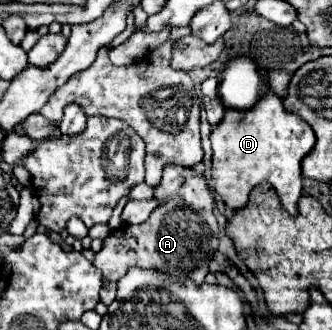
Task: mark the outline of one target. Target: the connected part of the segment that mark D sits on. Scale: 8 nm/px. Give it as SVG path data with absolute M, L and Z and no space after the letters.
M268 90L258 104L254 104L254 108L242 112L242 110L234 110L230 108L222 122L212 130L210 134L212 138L212 180L214 180L214 190L216 194L224 200L224 204L232 210L240 210L246 206L248 196L252 192L254 186L258 186L260 182L272 182L272 186L276 188L280 202L284 206L284 210L290 216L298 214L298 198L302 196L302 170L300 170L300 162L302 158L314 148L316 144L316 136L310 128L310 124L306 120L302 120L300 116L288 112L282 104L282 98L278 94L274 94L272 90Z

